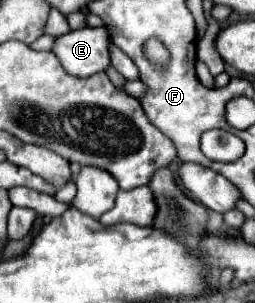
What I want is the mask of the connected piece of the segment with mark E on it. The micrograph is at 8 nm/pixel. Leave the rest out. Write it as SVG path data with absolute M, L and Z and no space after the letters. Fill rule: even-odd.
M86 26L54 38L52 52L56 54L56 58L70 76L86 78L110 66L108 44L110 34L104 26L102 28Z

